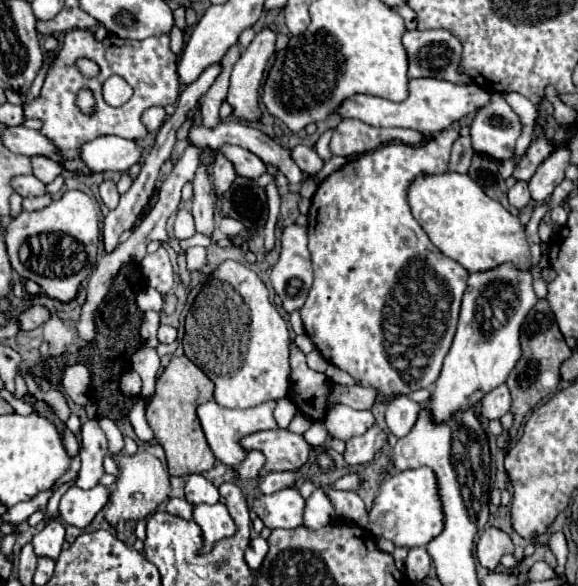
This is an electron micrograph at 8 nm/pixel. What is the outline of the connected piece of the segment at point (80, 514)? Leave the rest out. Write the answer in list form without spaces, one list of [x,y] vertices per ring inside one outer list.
[[[96,485],[88,491],[80,487],[70,487],[60,499],[60,519],[74,527],[88,527],[96,513],[108,503],[108,489],[104,485]]]

